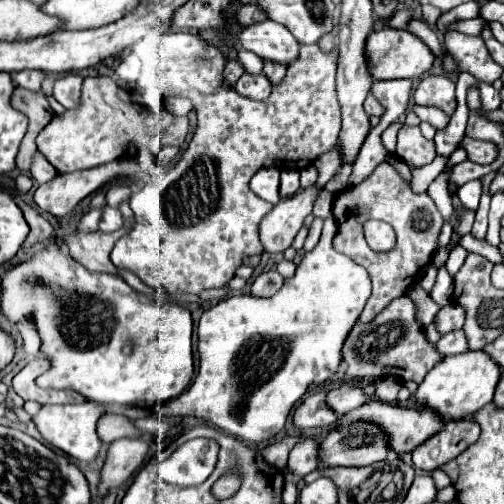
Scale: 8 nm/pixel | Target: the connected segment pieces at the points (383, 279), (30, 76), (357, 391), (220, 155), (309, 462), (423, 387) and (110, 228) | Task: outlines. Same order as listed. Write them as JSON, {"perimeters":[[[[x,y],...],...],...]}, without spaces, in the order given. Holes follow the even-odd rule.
{"perimeters":[[[[381,162],[365,182],[359,182],[355,186],[347,186],[333,204],[333,216],[339,224],[335,236],[333,236],[333,248],[345,256],[349,256],[353,262],[361,264],[373,282],[371,298],[367,300],[359,320],[371,322],[377,312],[381,312],[393,298],[403,296],[407,288],[411,286],[411,278],[415,278],[433,258],[433,252],[437,248],[437,236],[443,224],[441,214],[437,212],[433,200],[427,194],[413,194],[411,188],[401,180],[401,176],[395,172],[395,168],[387,162]],[[365,220],[383,220],[389,222],[395,228],[397,244],[387,254],[375,254],[363,234]]],[[[21,70],[21,72],[13,72],[11,78],[13,78],[13,84],[17,84],[17,86],[29,88],[29,90],[39,90],[41,82],[45,78],[45,72],[41,72],[41,70]]],[[[343,382],[339,388],[329,390],[329,396],[327,396],[329,406],[337,412],[337,416],[343,416],[345,412],[355,410],[357,406],[363,406],[371,398],[373,396],[369,396],[369,394],[363,392],[363,386],[349,384],[349,382]]],[[[173,32],[173,34],[165,34],[163,36],[163,44],[161,44],[161,50],[159,50],[159,84],[161,84],[161,90],[163,90],[163,96],[167,98],[167,92],[171,92],[171,96],[181,96],[181,98],[189,98],[197,110],[197,132],[193,134],[187,150],[181,154],[179,162],[165,170],[161,178],[153,180],[151,184],[145,184],[139,192],[131,194],[131,210],[135,214],[135,224],[129,228],[129,232],[117,240],[117,244],[113,246],[113,252],[111,252],[111,262],[117,266],[117,268],[127,268],[131,270],[133,274],[137,274],[145,284],[153,286],[153,288],[161,288],[169,294],[201,294],[203,290],[211,290],[211,288],[223,288],[229,284],[229,280],[235,278],[235,270],[243,264],[243,260],[247,256],[261,256],[263,254],[263,248],[261,248],[261,240],[257,236],[257,228],[261,224],[261,220],[269,214],[269,208],[271,204],[261,200],[257,194],[251,194],[249,190],[249,180],[251,176],[263,168],[263,166],[299,166],[299,168],[305,168],[309,166],[319,154],[327,152],[329,148],[333,148],[337,144],[337,136],[339,136],[339,130],[341,130],[341,112],[339,112],[339,102],[337,102],[337,94],[335,94],[335,54],[325,54],[319,50],[319,46],[301,46],[301,52],[299,52],[299,58],[287,68],[287,76],[285,80],[279,84],[279,86],[273,86],[273,92],[267,100],[247,100],[243,96],[239,96],[231,86],[227,86],[223,82],[223,66],[225,66],[225,60],[223,60],[223,54],[217,46],[211,46],[207,42],[203,42],[199,36],[193,36],[193,34],[185,34],[185,32]]],[[[305,440],[291,450],[289,462],[287,462],[289,472],[285,472],[285,482],[291,482],[295,486],[303,484],[303,476],[315,470],[317,466],[317,458],[315,458],[317,448],[319,448],[319,442],[315,444],[311,440]]],[[[469,350],[457,356],[447,356],[441,360],[441,364],[435,364],[425,380],[419,384],[419,390],[415,394],[417,402],[425,402],[425,406],[437,410],[447,420],[461,420],[465,416],[471,416],[485,404],[493,402],[495,388],[501,380],[501,366],[487,356],[485,350]]],[[[107,206],[107,208],[103,210],[101,222],[99,222],[99,230],[103,230],[103,232],[115,232],[115,230],[119,230],[123,224],[125,224],[125,218],[123,218],[121,210]]]]}

